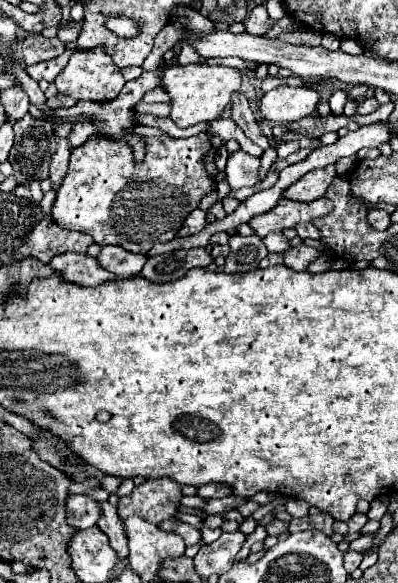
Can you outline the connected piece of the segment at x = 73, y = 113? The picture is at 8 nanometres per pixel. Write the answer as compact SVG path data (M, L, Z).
M144 71L138 79L128 81L128 83L122 87L122 91L118 93L118 97L114 97L112 101L106 101L106 103L94 103L94 101L84 103L84 101L78 101L76 105L72 105L72 107L66 109L66 111L56 111L56 113L59 117L65 119L74 119L74 121L80 121L80 123L92 123L92 125L96 125L100 137L130 143L134 161L136 161L136 163L142 163L142 159L144 159L144 155L146 155L146 143L144 143L144 137L142 137L142 135L134 133L134 129L138 127L138 125L134 123L134 115L136 115L134 105L140 103L142 97L144 97L144 93L152 91L156 85L160 85L160 75L158 75L156 71L150 71L150 73Z

